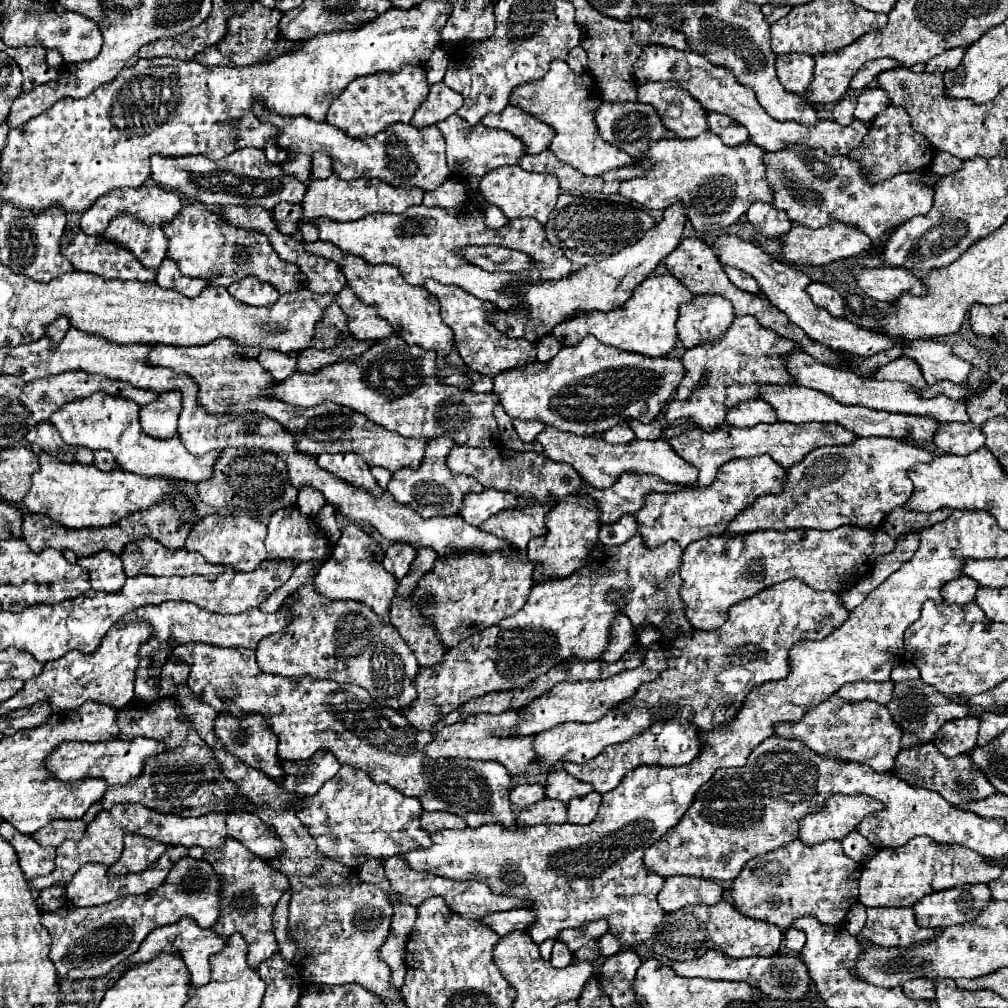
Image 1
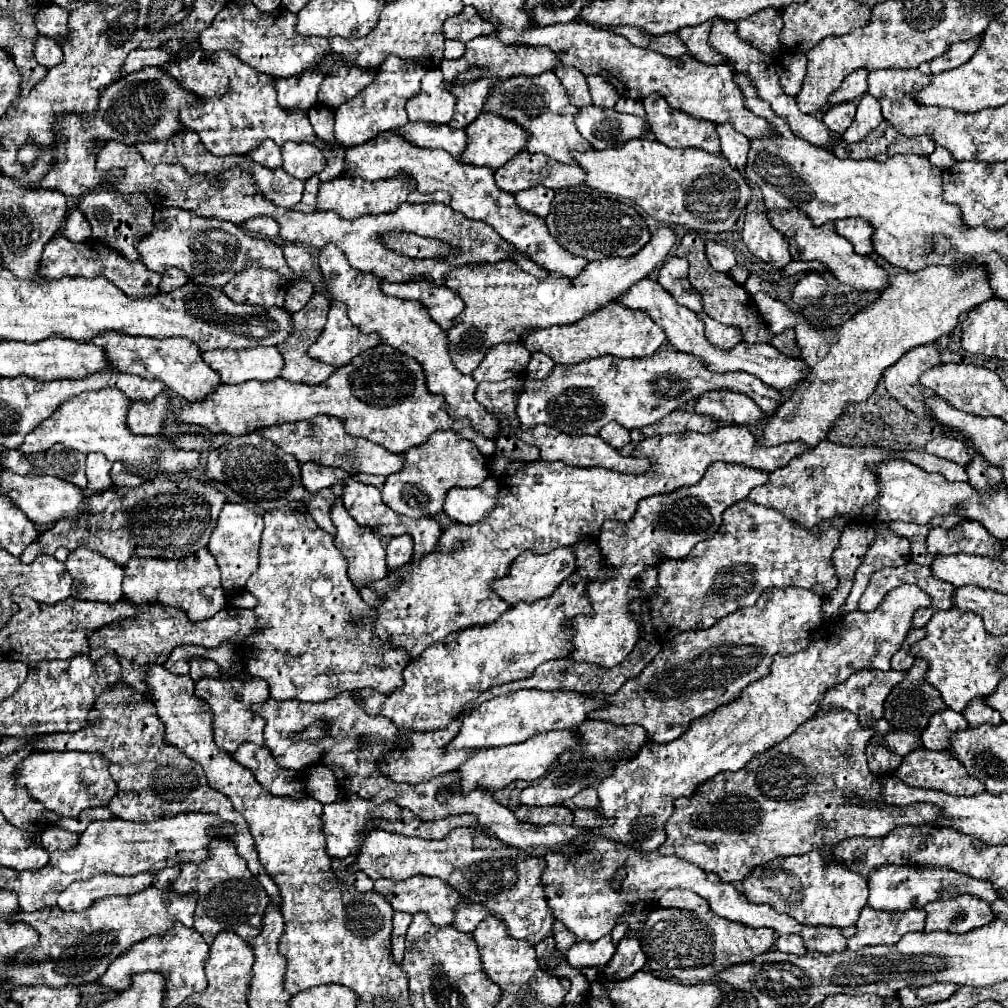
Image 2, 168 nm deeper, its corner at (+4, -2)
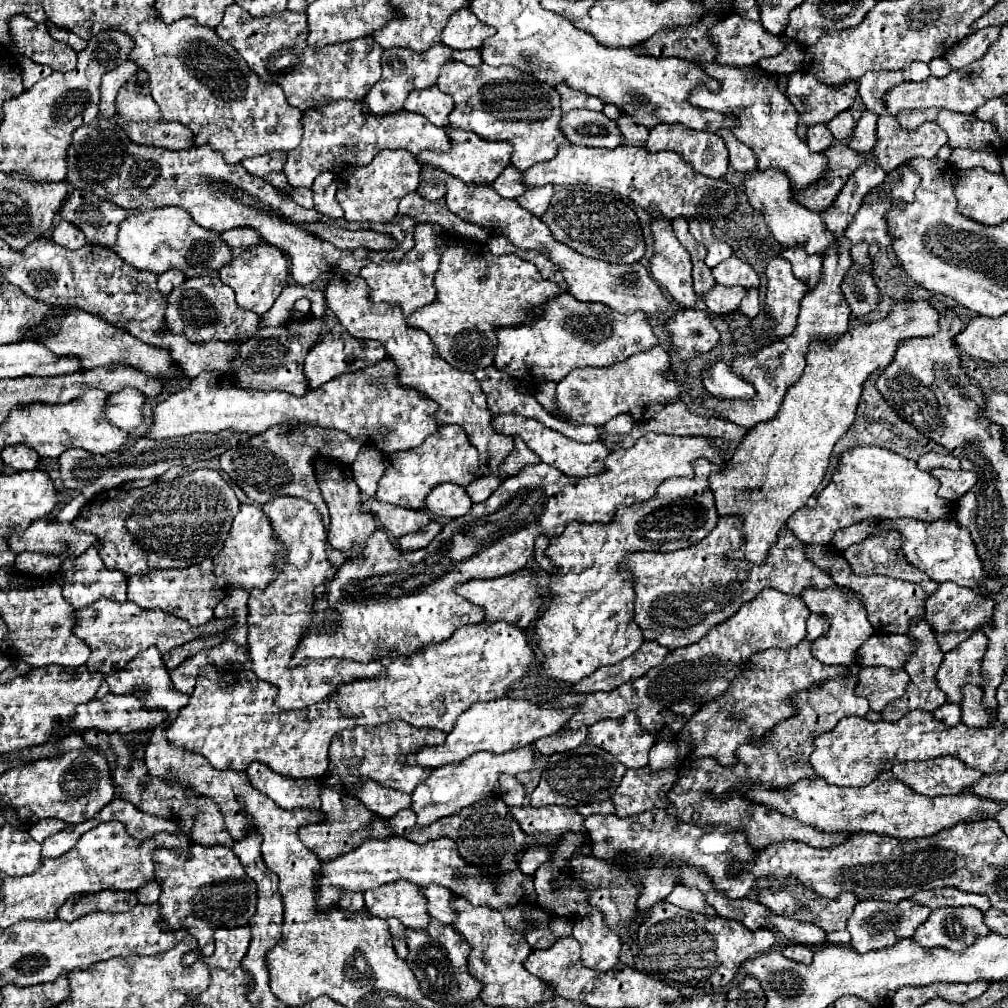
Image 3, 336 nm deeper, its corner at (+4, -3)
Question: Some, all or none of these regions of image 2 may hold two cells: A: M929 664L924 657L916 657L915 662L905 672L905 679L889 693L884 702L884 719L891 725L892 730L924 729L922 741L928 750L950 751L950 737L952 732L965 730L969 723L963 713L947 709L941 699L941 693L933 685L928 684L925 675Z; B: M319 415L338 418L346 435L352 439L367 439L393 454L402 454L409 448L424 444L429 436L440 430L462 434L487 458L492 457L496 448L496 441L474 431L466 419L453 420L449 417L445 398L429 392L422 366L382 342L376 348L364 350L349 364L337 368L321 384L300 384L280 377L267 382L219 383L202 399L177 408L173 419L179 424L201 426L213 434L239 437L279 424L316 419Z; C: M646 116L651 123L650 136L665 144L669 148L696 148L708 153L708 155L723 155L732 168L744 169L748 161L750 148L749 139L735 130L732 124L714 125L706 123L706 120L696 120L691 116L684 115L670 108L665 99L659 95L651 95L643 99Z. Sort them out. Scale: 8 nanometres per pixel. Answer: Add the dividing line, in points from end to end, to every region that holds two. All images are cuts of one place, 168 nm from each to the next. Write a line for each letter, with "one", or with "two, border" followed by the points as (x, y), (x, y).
A: two, border (945, 709), (935, 711), (929, 717), (924, 729)
B: one
C: two, border (716, 125), (715, 131), (722, 154)

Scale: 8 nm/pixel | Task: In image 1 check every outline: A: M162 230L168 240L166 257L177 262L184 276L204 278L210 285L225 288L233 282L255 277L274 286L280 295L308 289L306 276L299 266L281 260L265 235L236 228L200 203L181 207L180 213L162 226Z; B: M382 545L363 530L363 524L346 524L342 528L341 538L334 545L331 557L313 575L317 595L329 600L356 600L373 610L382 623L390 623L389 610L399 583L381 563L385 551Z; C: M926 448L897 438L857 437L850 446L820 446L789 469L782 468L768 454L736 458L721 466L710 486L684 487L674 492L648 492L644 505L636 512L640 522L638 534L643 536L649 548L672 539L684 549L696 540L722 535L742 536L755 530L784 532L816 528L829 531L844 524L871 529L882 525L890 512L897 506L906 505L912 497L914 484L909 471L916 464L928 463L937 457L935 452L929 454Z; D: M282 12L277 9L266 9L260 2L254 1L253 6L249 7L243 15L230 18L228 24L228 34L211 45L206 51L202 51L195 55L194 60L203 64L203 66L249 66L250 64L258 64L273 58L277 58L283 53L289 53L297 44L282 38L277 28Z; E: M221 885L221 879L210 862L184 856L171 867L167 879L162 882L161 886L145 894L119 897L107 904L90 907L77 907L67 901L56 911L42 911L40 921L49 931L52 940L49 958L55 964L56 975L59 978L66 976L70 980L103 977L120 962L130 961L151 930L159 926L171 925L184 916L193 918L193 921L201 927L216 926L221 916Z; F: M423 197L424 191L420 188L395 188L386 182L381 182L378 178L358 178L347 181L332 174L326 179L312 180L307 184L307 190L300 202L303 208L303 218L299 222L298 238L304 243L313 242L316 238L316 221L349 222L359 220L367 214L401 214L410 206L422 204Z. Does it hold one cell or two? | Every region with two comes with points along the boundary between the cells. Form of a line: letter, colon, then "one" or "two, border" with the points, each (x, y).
A: one
B: one
C: two, border (788, 469), (783, 489), (779, 493), (760, 495), (725, 527), (724, 534)
D: one
E: one
F: one

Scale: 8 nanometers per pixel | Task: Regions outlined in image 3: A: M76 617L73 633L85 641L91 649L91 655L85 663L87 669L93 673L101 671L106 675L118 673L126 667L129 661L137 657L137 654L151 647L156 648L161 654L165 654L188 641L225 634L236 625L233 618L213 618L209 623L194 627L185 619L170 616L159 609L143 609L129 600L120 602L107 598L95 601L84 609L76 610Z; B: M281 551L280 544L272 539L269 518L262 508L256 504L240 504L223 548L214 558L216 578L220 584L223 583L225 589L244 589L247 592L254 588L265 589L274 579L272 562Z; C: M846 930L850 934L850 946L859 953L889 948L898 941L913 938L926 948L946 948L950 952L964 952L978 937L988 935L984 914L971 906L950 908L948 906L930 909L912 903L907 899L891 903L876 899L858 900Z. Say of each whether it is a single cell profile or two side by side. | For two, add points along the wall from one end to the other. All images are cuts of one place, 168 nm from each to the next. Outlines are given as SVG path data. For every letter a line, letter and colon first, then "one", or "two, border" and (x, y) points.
A: one
B: one
C: two, border (932, 910), (927, 919), (914, 930), (912, 937)

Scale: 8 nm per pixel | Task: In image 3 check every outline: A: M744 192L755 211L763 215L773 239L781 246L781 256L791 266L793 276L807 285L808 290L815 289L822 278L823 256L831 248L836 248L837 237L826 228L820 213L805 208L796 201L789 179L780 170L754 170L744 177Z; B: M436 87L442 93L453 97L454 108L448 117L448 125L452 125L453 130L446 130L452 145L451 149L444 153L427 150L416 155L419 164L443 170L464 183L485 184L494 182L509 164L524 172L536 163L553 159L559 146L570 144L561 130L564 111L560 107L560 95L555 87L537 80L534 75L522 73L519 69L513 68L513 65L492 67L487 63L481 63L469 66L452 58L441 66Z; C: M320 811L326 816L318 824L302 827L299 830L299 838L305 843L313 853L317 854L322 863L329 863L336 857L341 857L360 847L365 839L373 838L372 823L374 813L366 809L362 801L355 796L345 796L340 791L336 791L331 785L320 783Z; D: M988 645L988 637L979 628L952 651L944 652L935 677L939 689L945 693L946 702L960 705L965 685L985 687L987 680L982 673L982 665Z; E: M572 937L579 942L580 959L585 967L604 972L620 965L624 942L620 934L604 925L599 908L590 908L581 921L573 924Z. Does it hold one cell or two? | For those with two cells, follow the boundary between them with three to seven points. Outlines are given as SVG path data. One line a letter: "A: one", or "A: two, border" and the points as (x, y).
A: two, border (782, 248), (800, 246), (808, 253), (817, 253), (822, 256)
B: two, border (453, 130), (460, 128), (475, 132), (486, 139), (507, 141), (511, 148), (510, 163)
C: one
D: one
E: one

